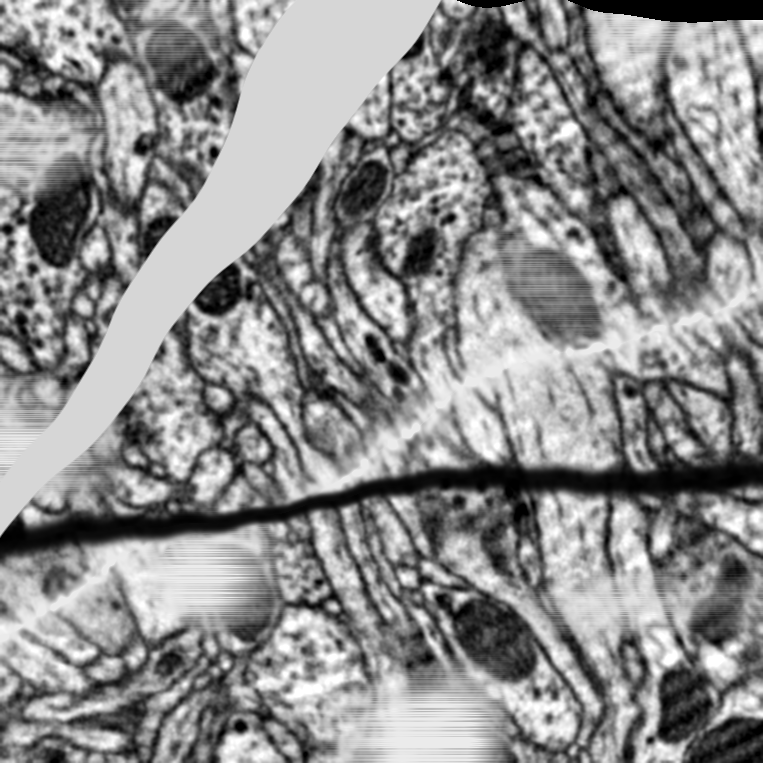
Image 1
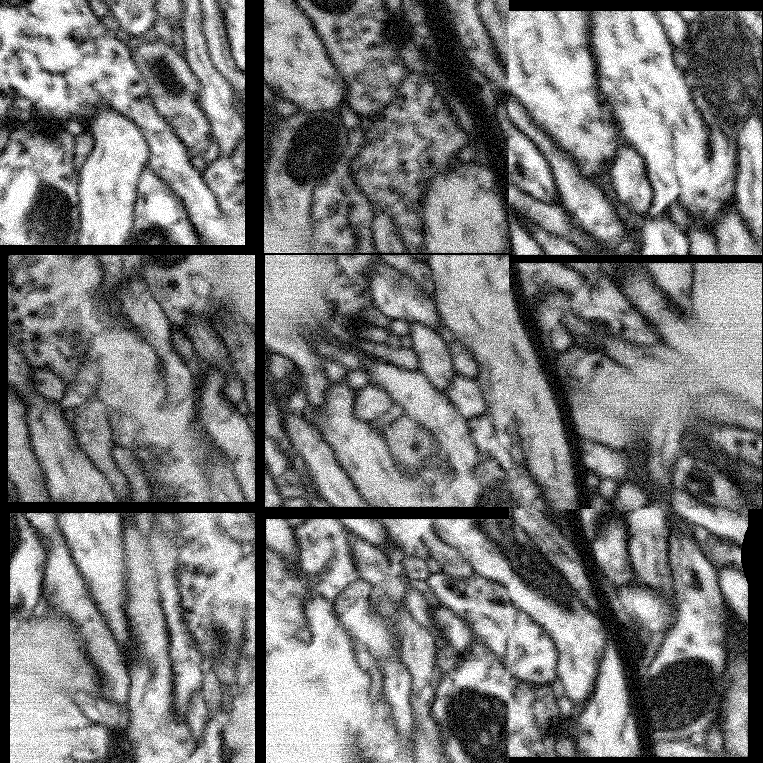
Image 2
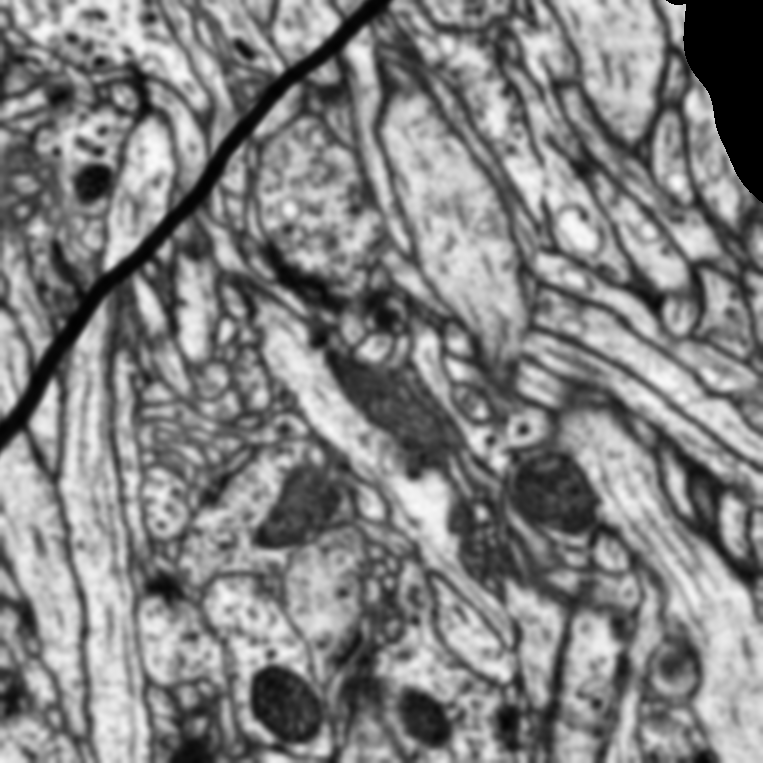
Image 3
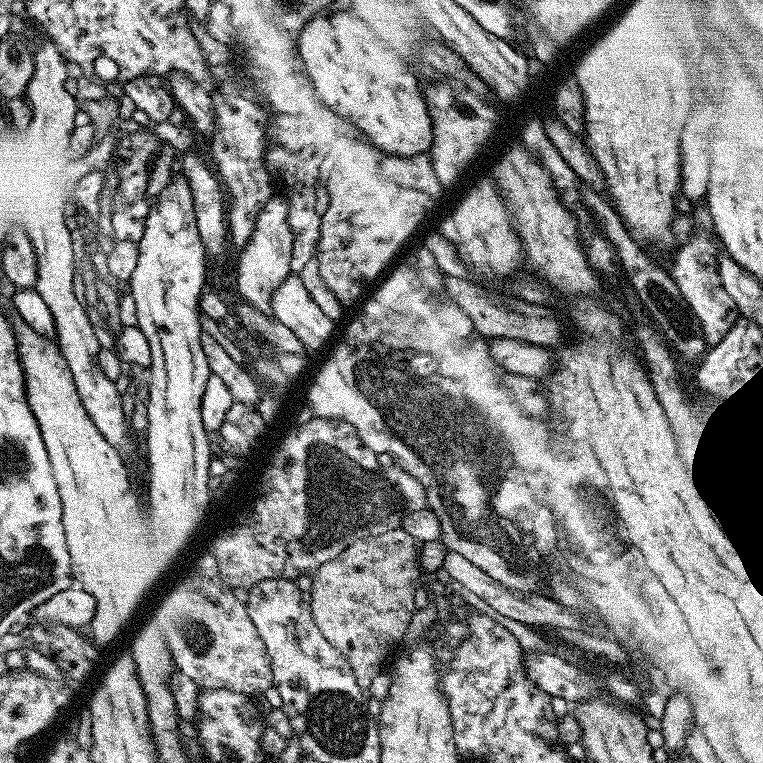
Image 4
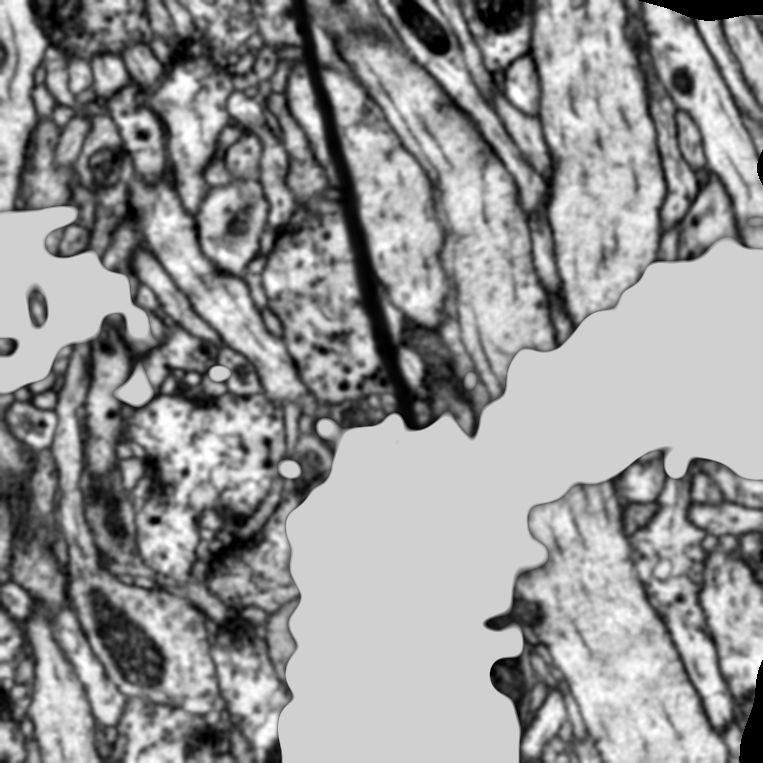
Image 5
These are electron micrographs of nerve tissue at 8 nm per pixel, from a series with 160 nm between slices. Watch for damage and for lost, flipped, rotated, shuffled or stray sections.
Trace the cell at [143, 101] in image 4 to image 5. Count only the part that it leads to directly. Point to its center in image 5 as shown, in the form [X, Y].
[111, 76]

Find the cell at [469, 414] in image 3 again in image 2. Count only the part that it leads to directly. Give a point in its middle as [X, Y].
[482, 431]

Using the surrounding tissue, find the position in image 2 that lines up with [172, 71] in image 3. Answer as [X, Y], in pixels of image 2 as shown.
[139, 105]

